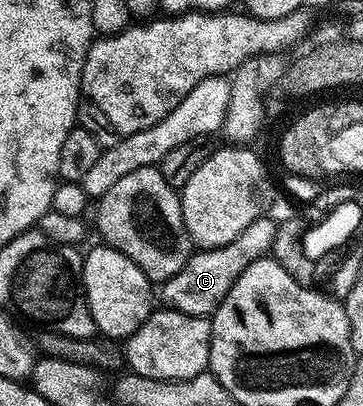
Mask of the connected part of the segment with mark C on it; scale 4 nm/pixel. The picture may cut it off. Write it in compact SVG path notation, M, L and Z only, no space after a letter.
M264 216L253 220L253 224L249 224L249 228L245 228L245 232L237 236L237 240L229 240L229 244L208 250L196 249L185 268L181 268L177 276L162 283L166 309L185 312L198 318L214 315L221 300L229 296L229 288L237 284L237 276L241 276L241 272L245 272L245 268L249 268L249 264L253 264L258 258L268 257L272 253L276 225L276 219Z

